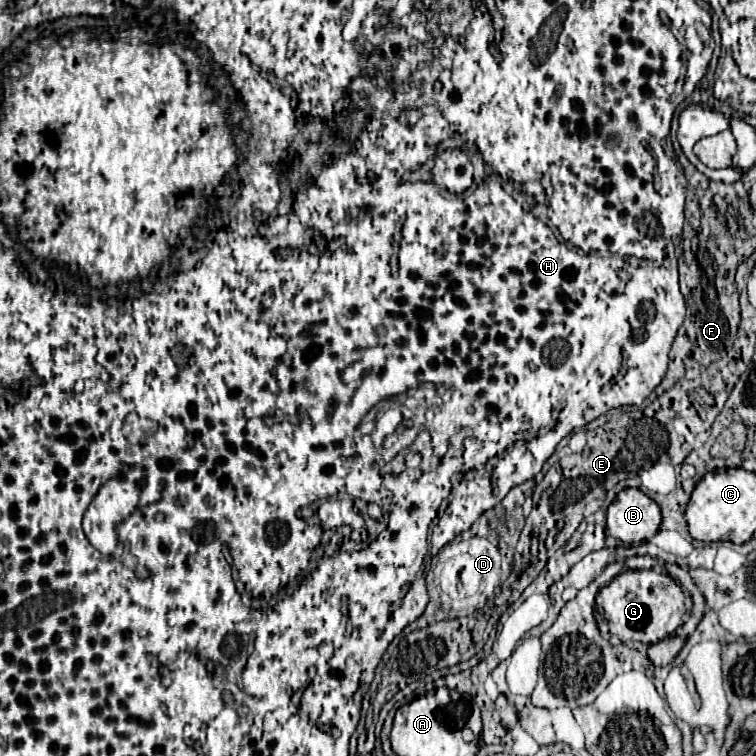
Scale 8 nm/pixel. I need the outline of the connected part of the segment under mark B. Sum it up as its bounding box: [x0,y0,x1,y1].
[606,488,660,546]

